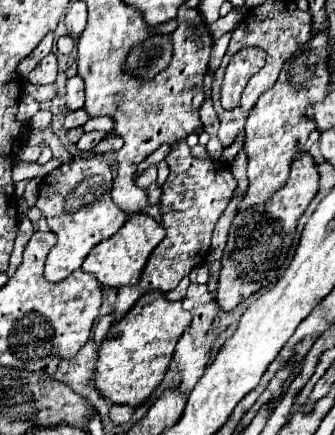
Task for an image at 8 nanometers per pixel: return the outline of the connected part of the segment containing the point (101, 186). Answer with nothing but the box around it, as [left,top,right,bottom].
[37,156,129,282]

